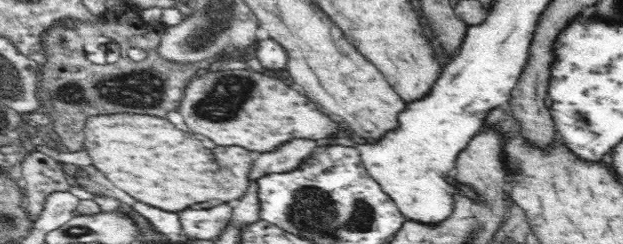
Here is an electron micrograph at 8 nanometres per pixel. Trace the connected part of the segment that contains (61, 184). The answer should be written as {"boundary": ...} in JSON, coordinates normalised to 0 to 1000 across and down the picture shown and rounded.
{"boundary":[[[64,619],[37,635],[27,713],[37,762],[37,795],[47,820],[42,869],[55,902],[66,881],[72,811],[79,795],[111,779],[112,758],[96,664]]]}

